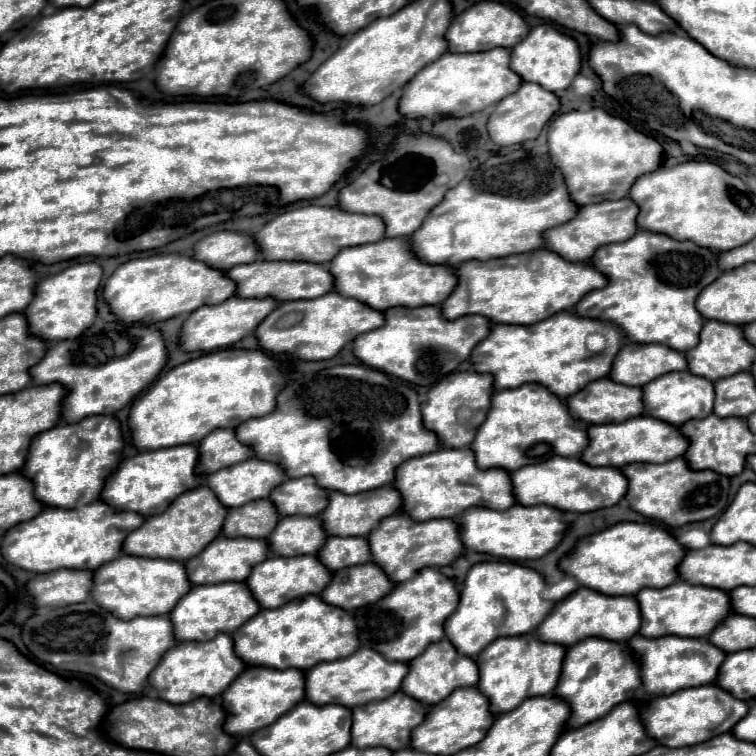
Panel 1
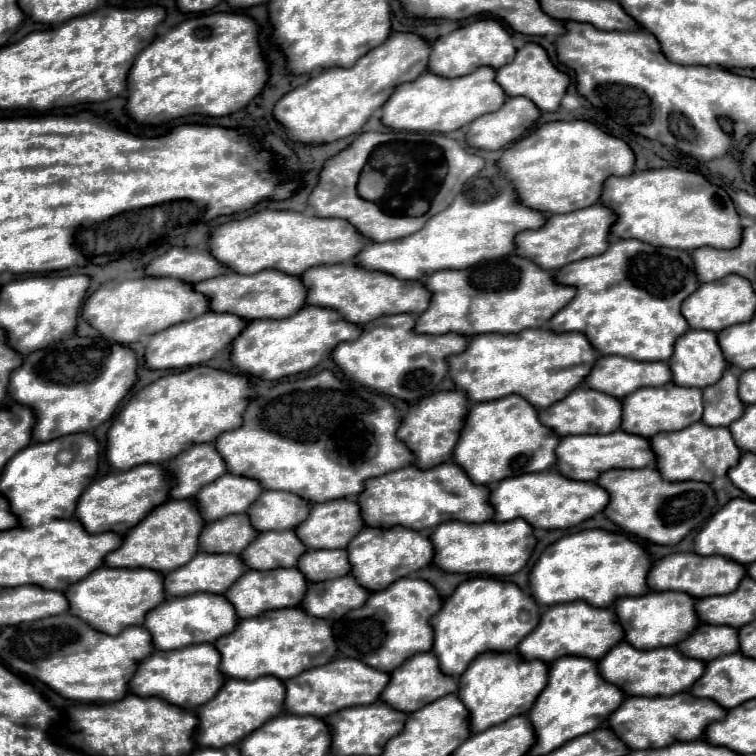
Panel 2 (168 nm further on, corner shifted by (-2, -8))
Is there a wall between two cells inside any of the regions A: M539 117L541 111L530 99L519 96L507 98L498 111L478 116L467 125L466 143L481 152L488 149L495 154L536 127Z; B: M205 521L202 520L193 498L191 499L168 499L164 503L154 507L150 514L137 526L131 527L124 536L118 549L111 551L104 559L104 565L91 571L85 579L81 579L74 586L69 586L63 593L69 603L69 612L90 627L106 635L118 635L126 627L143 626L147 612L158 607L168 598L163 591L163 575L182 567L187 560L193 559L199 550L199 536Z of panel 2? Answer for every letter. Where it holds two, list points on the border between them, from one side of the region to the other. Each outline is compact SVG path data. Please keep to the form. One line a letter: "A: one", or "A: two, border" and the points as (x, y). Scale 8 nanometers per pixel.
A: one
B: two, border (104, 565), (142, 567), (156, 570), (162, 576)

